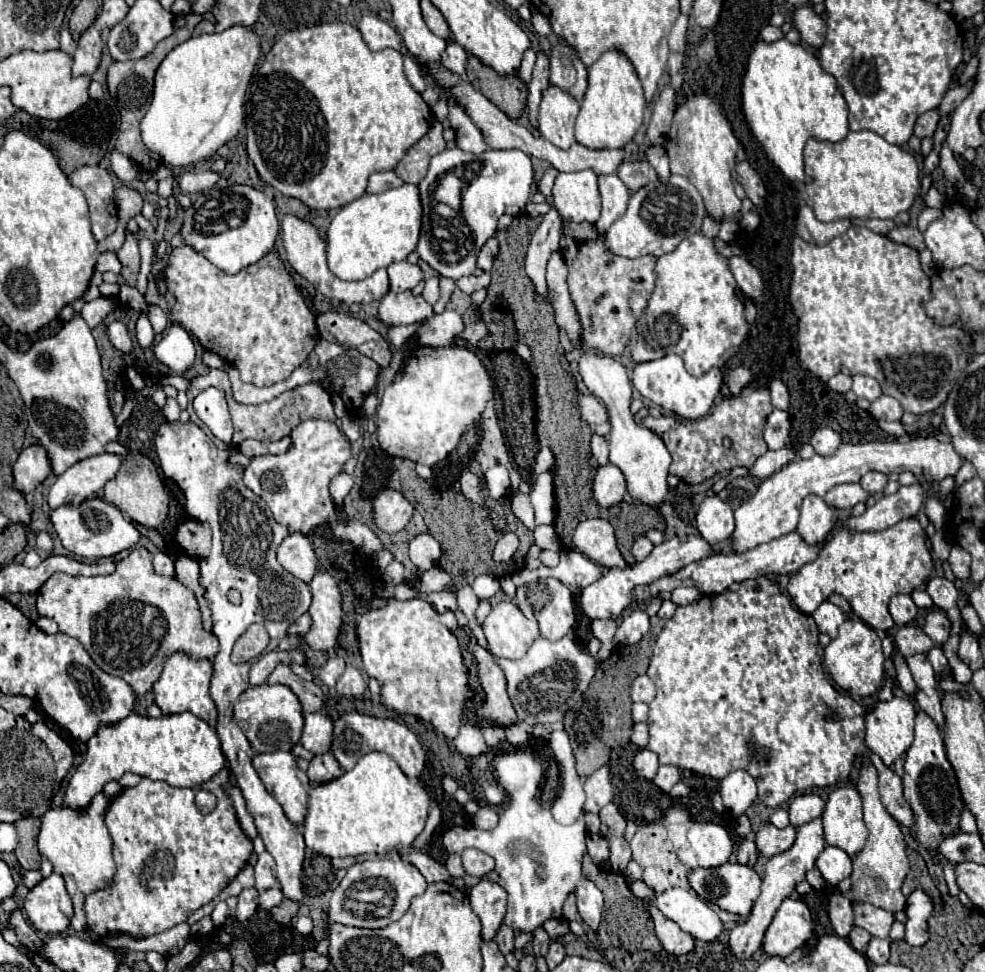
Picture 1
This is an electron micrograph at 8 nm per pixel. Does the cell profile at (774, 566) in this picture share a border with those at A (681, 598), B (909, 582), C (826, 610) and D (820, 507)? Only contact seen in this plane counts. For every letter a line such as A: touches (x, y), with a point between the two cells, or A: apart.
A: touches (688, 586)
B: touches (808, 562)
C: apart
D: touches (805, 541)

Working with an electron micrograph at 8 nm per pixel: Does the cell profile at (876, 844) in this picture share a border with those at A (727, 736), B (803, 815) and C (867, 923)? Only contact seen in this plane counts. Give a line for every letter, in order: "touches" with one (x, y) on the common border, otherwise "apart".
A: touches (879, 794)
B: apart
C: touches (875, 906)

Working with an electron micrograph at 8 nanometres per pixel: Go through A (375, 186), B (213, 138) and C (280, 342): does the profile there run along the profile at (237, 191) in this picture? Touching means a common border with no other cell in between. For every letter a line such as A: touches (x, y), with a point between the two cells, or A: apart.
A: apart
B: apart
C: touches (222, 270)

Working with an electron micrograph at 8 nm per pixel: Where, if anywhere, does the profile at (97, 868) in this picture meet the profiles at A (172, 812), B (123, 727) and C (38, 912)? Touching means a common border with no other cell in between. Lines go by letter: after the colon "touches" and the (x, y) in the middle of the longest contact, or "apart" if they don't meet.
A: touches (115, 868)
B: touches (83, 809)
C: touches (69, 896)

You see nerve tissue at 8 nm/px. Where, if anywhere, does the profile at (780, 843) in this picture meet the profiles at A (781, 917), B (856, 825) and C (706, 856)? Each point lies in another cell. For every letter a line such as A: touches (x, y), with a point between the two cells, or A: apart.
A: apart
B: apart
C: apart

